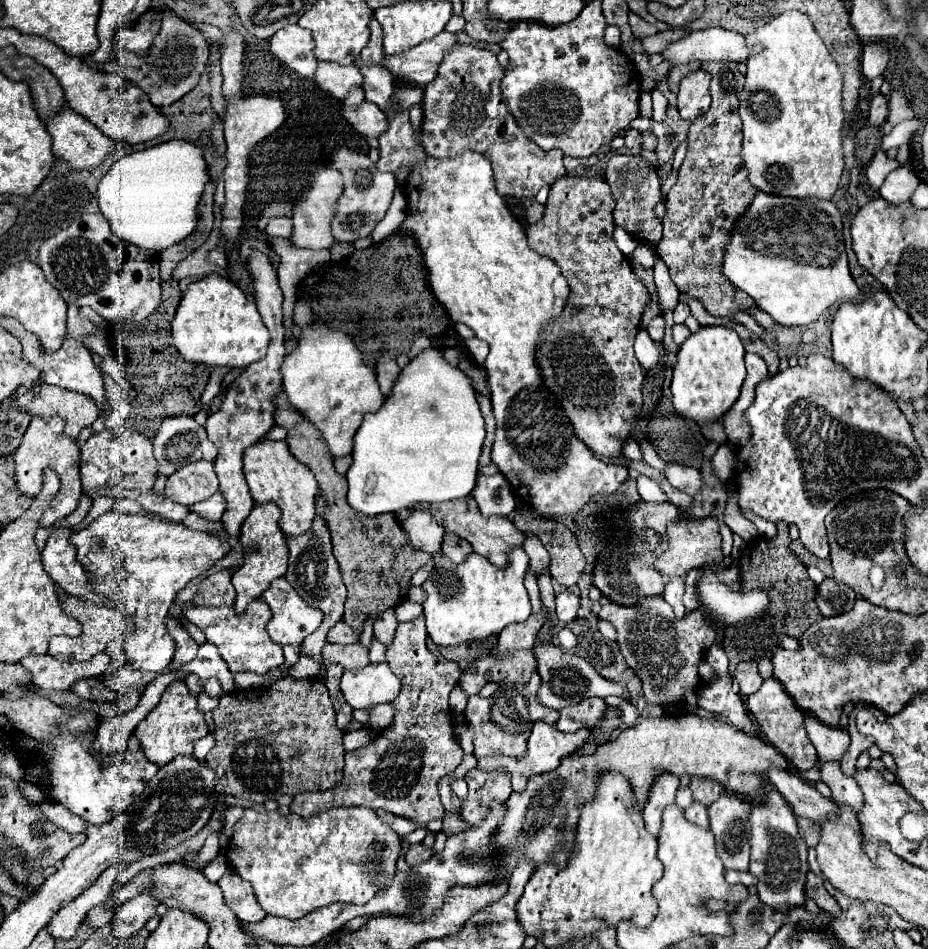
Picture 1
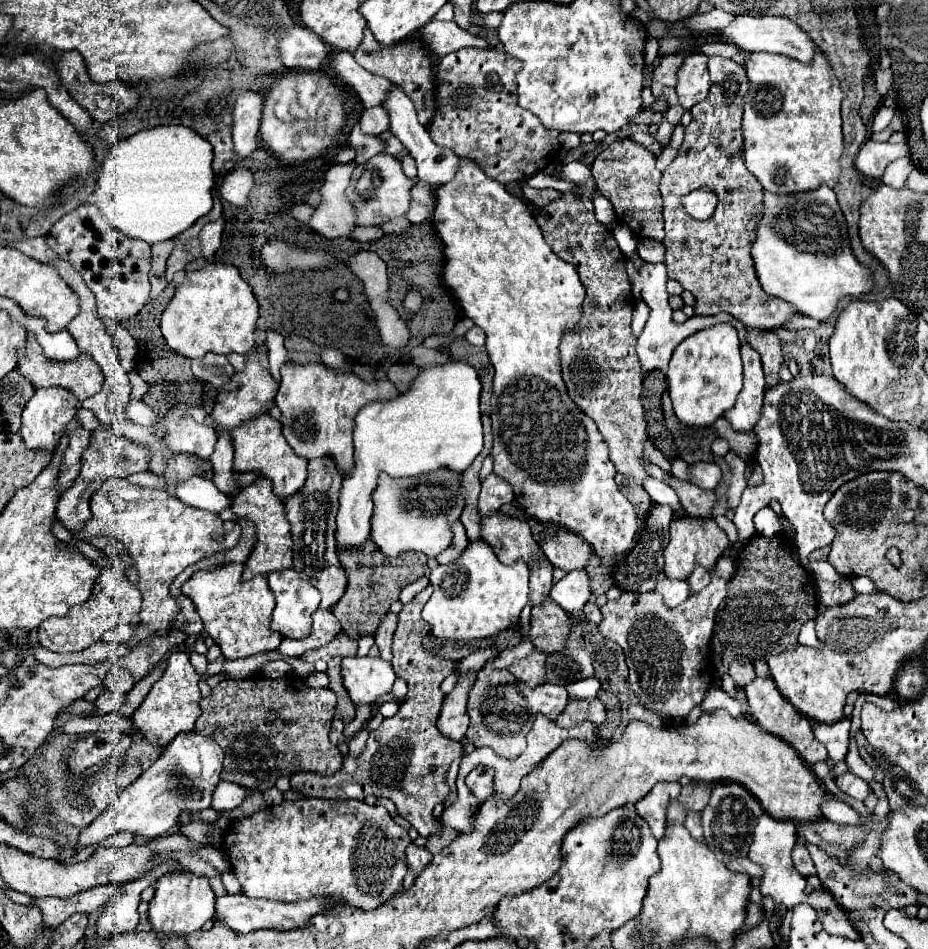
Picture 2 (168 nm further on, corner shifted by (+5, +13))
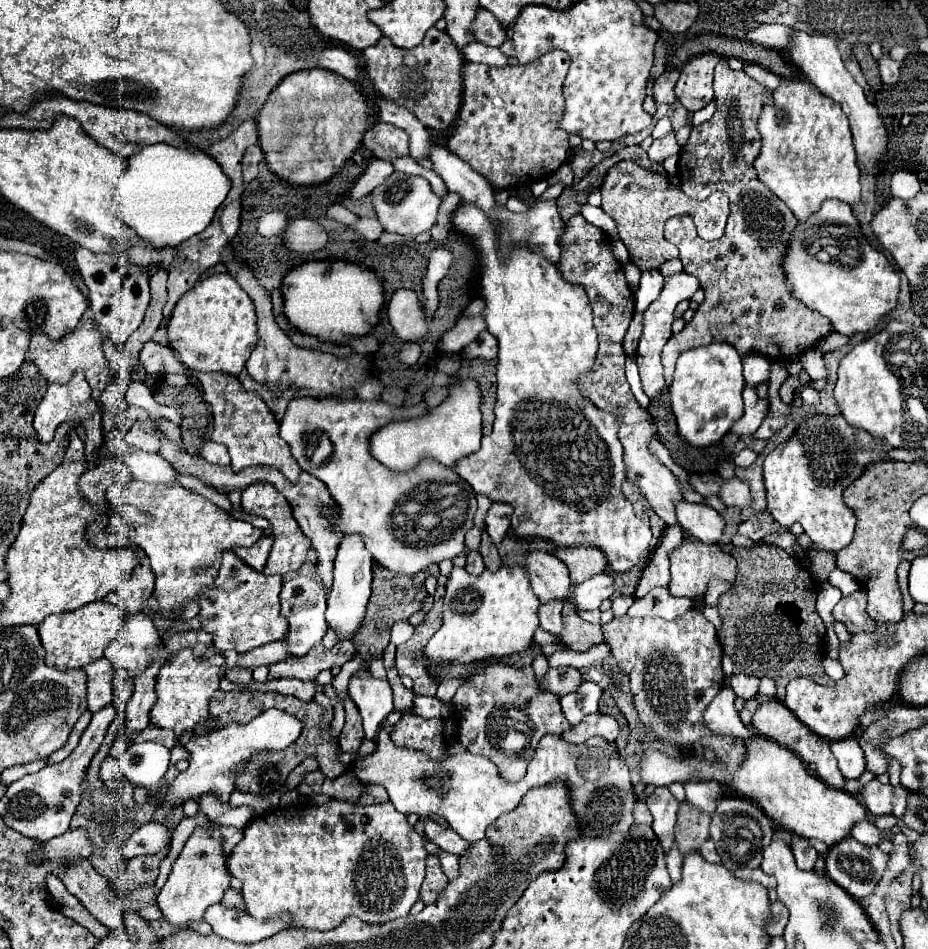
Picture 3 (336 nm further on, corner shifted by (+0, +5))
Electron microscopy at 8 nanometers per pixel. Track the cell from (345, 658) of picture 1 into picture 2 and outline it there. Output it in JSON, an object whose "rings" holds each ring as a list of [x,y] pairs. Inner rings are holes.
{"rings":[[[339,634],[335,636],[329,644],[317,648],[317,650],[311,650],[307,654],[301,656],[301,660],[307,660],[307,662],[315,662],[315,660],[331,660],[335,656],[355,656],[357,654],[357,640],[349,638],[347,634]]]}

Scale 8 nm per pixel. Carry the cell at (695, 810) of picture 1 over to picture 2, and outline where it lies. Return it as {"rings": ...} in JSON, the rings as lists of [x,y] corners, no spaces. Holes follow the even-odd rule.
{"rings":[[[687,814],[687,818],[685,818],[685,828],[689,830],[689,834],[695,838],[695,840],[699,840],[699,842],[703,842],[703,828],[701,828],[701,814]]]}

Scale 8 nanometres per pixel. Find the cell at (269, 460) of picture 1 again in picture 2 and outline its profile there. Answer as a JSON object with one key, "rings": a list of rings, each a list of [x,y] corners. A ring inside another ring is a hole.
{"rings":[[[263,414],[257,418],[251,418],[247,422],[243,422],[243,426],[237,426],[233,430],[229,430],[231,442],[233,442],[233,470],[235,472],[259,472],[265,478],[273,480],[273,490],[277,494],[277,498],[287,498],[291,494],[295,494],[307,478],[307,460],[303,460],[301,456],[297,456],[293,452],[293,448],[287,444],[287,440],[283,438],[281,432],[281,424]]]}

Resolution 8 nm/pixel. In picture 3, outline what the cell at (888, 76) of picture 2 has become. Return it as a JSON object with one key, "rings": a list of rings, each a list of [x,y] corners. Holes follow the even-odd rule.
{"rings":[[[884,52],[884,56],[882,56],[882,60],[878,62],[878,66],[880,66],[882,82],[884,82],[886,86],[894,86],[894,84],[898,82],[898,76],[900,76],[900,64],[894,62],[888,52]]]}

